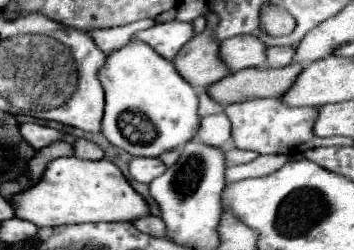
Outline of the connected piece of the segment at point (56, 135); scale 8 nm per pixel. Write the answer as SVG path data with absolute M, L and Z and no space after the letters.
M24 123L24 125L20 125L20 135L22 135L24 141L30 143L36 151L42 149L46 143L50 145L50 143L62 139L62 131L56 131L56 129L38 125L38 123Z

